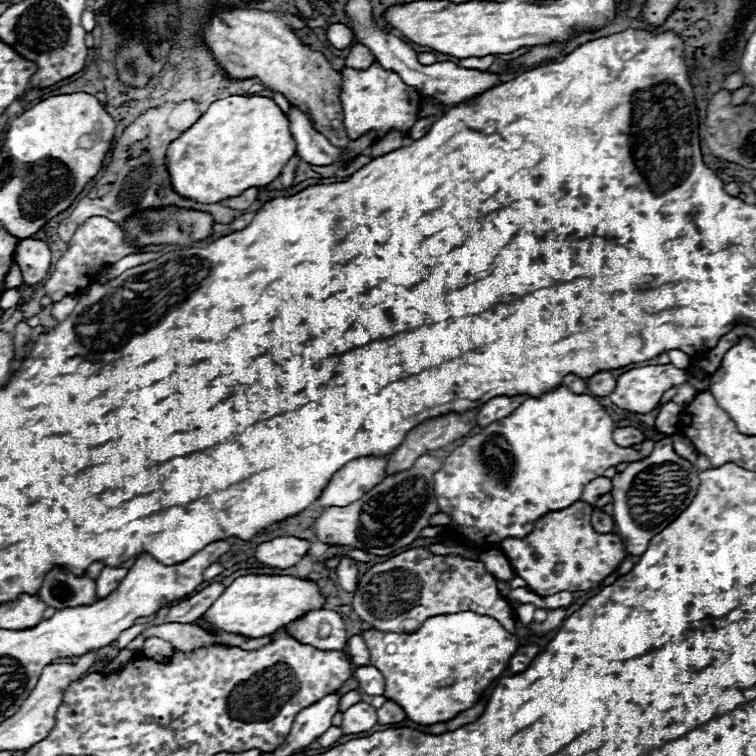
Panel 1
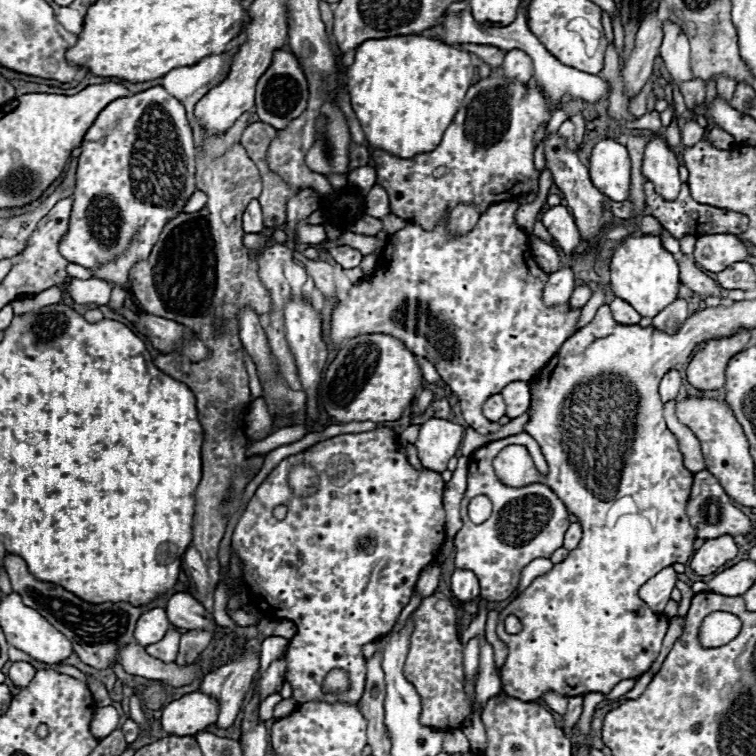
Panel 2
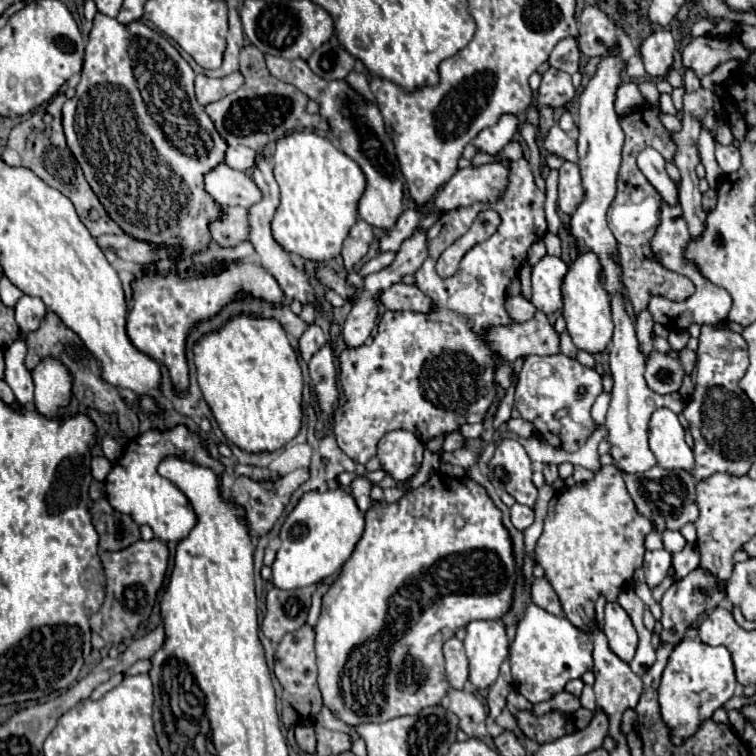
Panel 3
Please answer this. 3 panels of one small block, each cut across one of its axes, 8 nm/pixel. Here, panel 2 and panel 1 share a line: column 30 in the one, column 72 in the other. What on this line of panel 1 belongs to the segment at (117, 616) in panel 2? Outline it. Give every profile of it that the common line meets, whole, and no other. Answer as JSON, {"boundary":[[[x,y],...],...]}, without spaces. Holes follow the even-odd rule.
{"boundary":[[[54,568],[48,572],[48,576],[44,576],[38,598],[54,610],[94,604],[98,600],[94,580],[90,580],[86,574],[82,578],[76,578],[64,568]]]}

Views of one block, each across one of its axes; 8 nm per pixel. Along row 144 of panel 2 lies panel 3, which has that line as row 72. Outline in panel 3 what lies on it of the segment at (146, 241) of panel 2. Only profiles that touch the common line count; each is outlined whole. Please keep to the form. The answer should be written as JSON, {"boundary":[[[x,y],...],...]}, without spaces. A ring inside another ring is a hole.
{"boundary":[[[96,14],[76,94],[66,100],[62,108],[62,126],[68,148],[80,164],[90,188],[106,214],[128,236],[156,248],[172,248],[178,252],[176,258],[194,256],[208,248],[208,226],[214,220],[222,220],[226,214],[204,190],[204,176],[224,160],[228,144],[214,128],[204,106],[196,100],[194,70],[162,34],[142,22],[132,22],[126,28],[114,18]],[[134,110],[136,128],[146,140],[134,140]]]}

